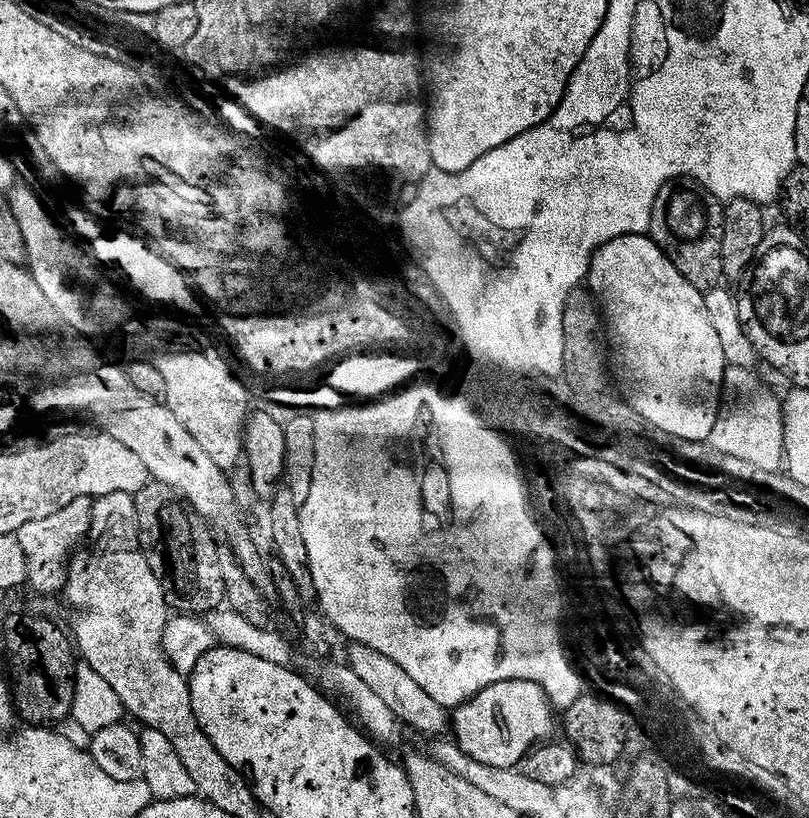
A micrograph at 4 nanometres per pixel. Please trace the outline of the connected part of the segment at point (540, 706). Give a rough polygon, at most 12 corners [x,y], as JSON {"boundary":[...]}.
{"boundary":[[503,680],[459,713],[473,757],[515,765],[559,744],[566,716],[543,680]]}

